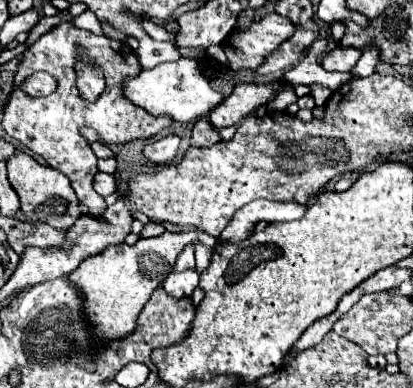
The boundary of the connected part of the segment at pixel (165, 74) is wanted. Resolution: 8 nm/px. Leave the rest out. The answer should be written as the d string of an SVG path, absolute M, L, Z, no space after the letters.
M180 58L170 64L158 64L152 70L144 70L140 76L136 76L136 80L126 80L124 96L134 104L146 108L150 114L166 114L178 122L192 122L204 118L224 100L222 92L210 88L208 78L202 74L196 60L192 58Z

